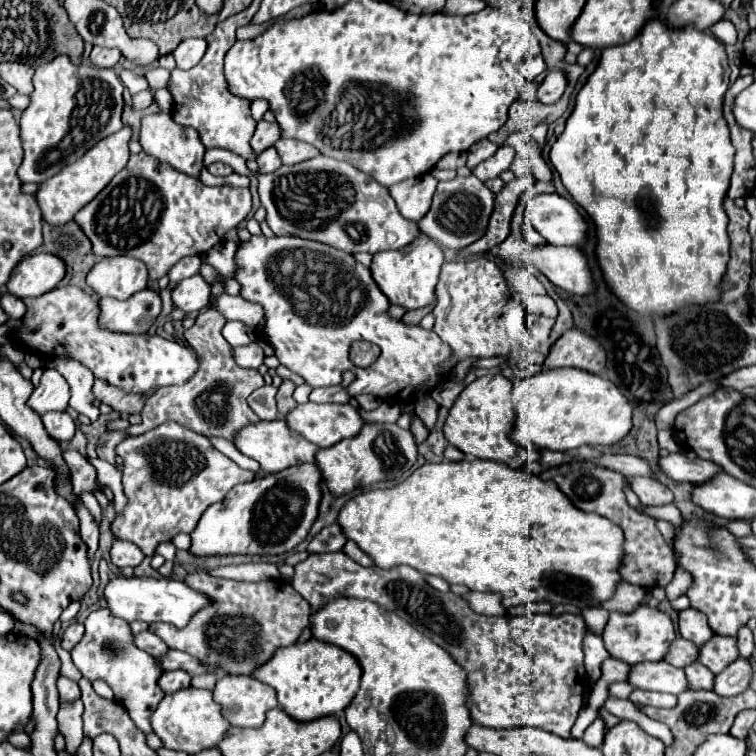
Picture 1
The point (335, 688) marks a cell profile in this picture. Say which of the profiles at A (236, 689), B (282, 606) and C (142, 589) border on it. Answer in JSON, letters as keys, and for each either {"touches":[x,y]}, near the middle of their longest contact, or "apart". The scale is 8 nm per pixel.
{"A":{"touches":[268,685]},"B":{"touches":[271,655]},"C":"apart"}

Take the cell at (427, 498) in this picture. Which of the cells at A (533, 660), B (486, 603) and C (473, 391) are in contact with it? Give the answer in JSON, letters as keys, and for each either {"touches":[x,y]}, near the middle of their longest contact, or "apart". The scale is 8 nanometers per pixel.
{"A":{"touches":[400,565]},"B":{"touches":[491,592]},"C":{"touches":[496,461]}}

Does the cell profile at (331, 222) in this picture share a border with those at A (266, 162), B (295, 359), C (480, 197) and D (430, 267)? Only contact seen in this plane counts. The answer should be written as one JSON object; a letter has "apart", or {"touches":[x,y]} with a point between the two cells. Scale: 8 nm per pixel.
{"A":{"touches":[271,171]},"B":{"touches":[316,241]},"C":{"touches":[417,226]},"D":{"touches":[395,249]}}

